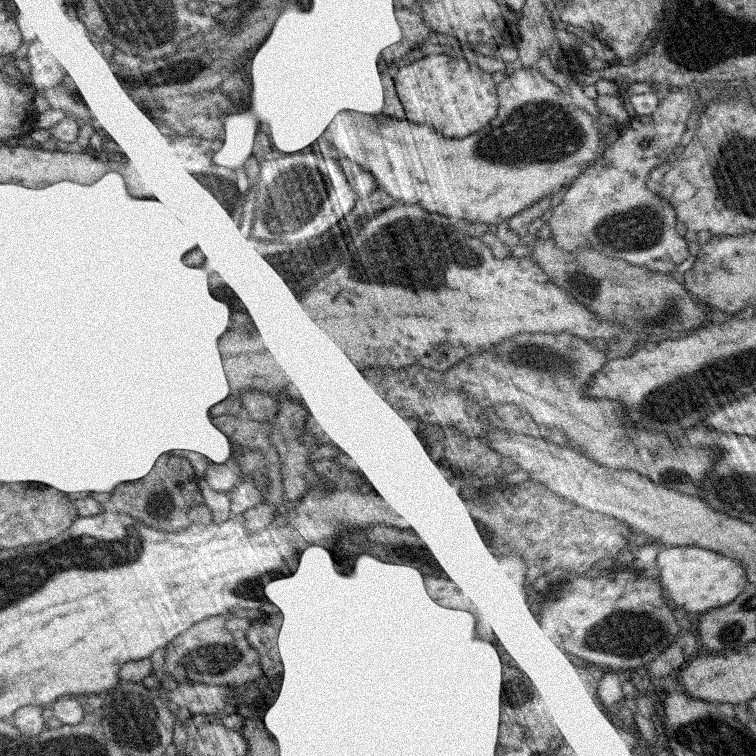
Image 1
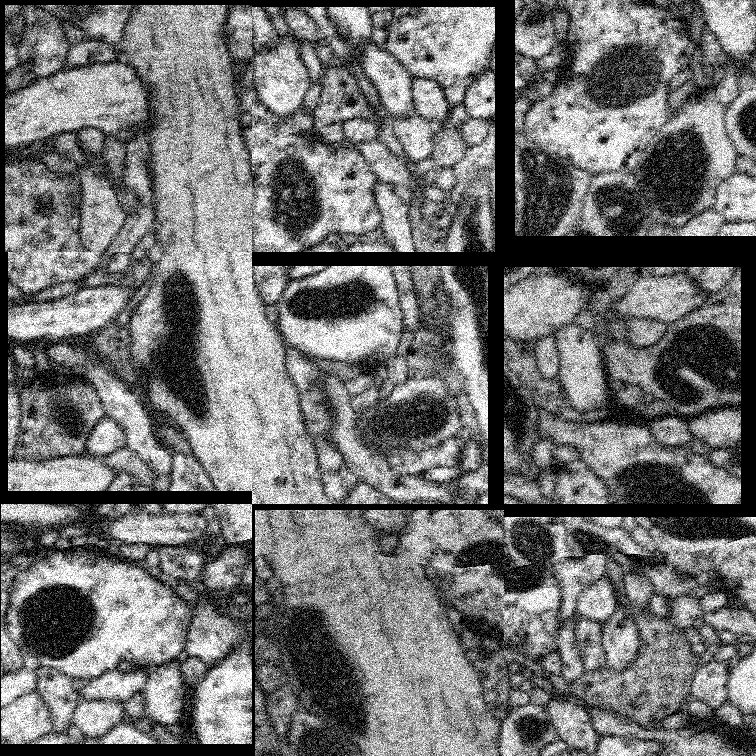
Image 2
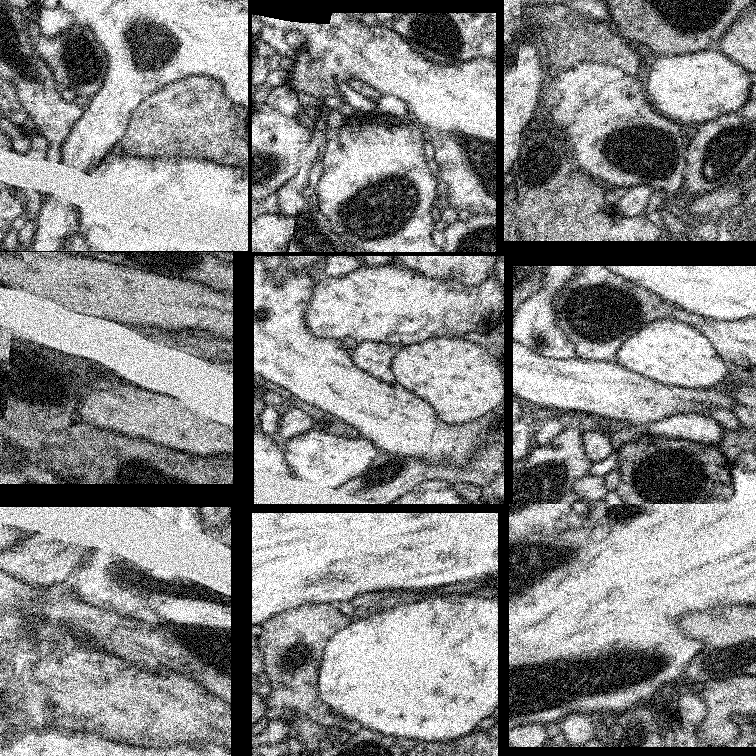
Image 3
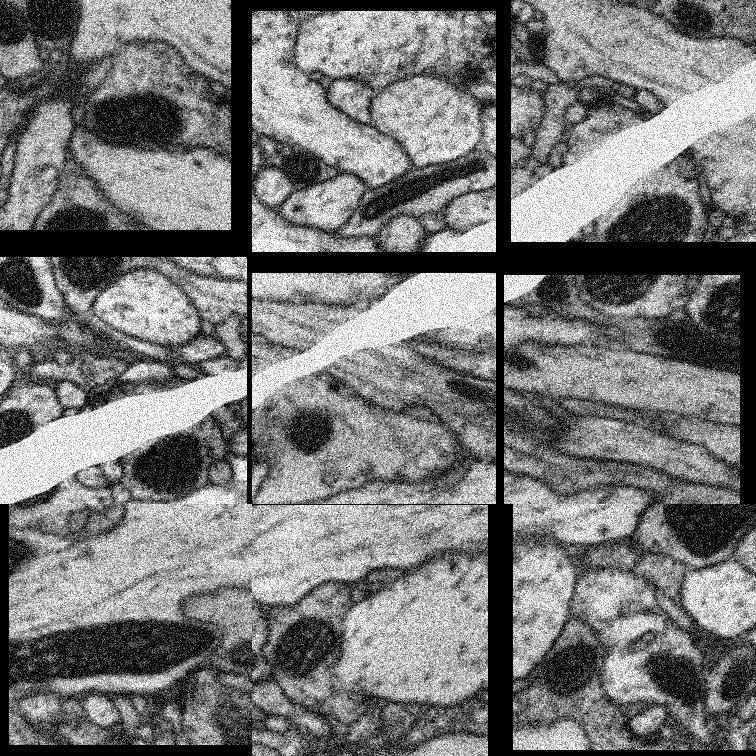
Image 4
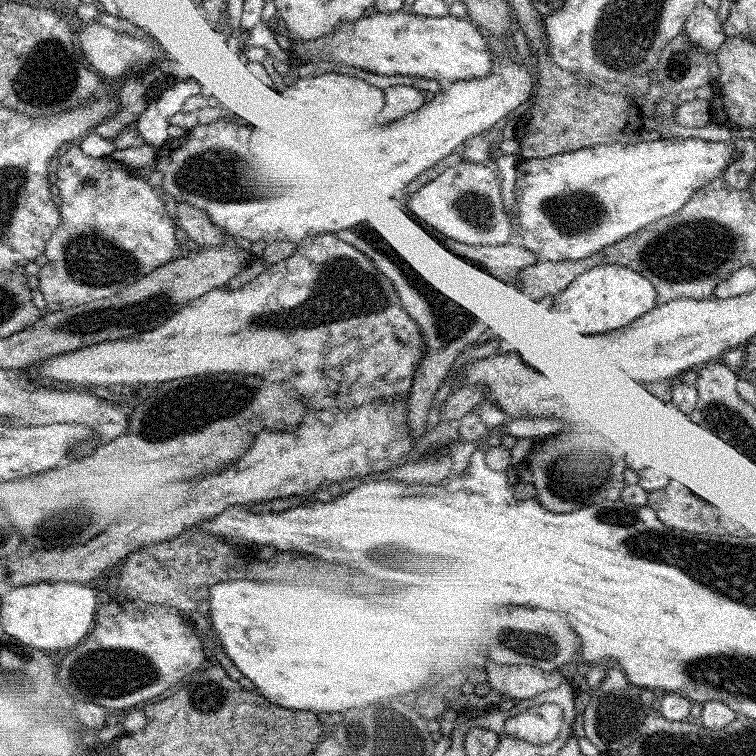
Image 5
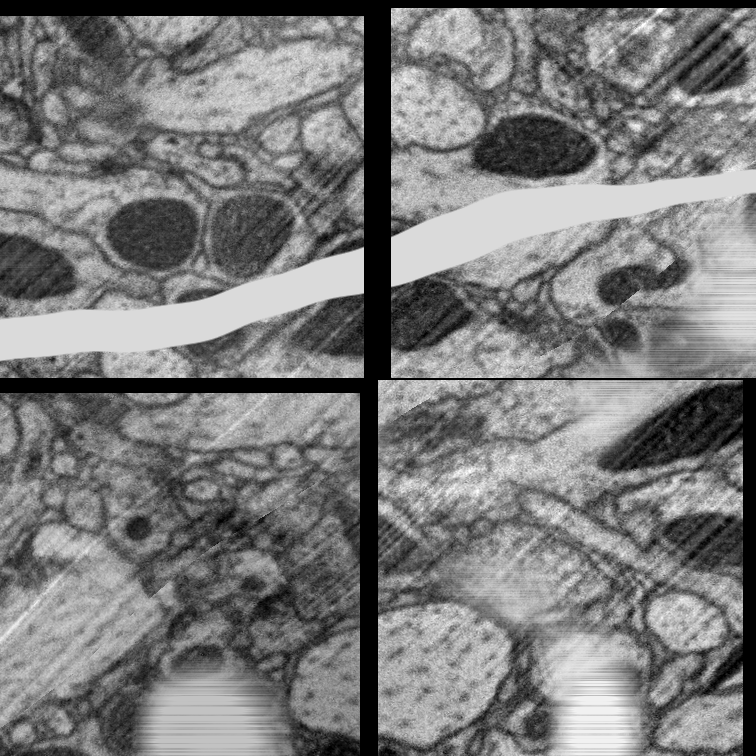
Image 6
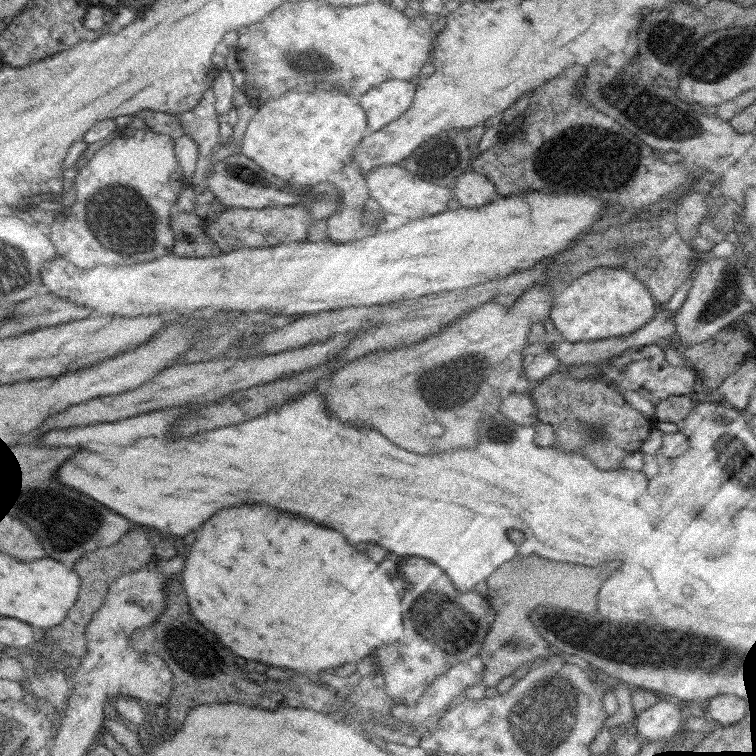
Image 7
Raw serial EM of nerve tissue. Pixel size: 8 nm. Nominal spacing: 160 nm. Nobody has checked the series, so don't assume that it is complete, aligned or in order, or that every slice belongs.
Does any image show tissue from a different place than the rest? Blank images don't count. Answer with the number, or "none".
2

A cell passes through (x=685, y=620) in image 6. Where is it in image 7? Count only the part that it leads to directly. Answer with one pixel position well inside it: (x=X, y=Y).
(x=39, y=593)

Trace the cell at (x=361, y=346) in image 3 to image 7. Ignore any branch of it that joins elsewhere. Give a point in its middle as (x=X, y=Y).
(x=382, y=104)

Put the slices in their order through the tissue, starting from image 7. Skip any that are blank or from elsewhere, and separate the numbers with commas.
7, 4, 3, 5, 1, 6

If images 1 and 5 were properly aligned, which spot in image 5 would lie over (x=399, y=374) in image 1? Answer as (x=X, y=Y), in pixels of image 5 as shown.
(x=342, y=425)

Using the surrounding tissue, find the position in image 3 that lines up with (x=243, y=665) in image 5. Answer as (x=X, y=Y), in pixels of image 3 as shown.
(x=487, y=701)

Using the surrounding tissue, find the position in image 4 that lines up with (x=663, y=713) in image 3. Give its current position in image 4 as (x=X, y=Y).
(x=179, y=697)

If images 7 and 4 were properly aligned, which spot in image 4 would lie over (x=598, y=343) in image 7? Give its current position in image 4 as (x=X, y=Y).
(x=145, y=335)

